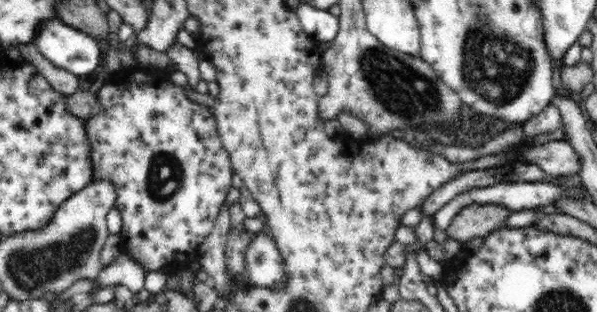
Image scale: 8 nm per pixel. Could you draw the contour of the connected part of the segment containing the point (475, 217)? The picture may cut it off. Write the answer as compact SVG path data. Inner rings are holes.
M468 204L453 216L445 230L450 238L463 243L475 237L485 238L491 231L502 228L511 212L500 204Z

